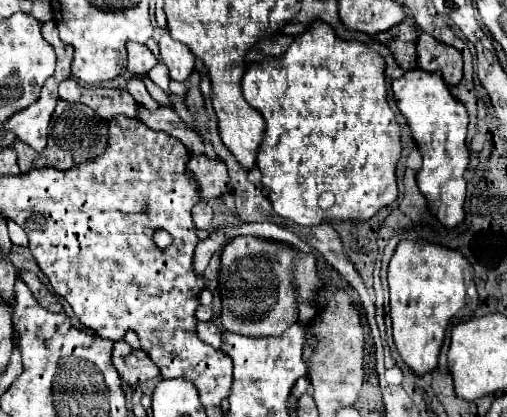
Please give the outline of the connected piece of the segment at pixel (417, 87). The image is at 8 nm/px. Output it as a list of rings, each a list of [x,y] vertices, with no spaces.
[[[410,69],[400,79],[392,81],[392,93],[424,157],[424,165],[418,171],[418,187],[428,199],[428,207],[440,219],[440,223],[444,223],[446,227],[454,227],[464,219],[464,171],[470,159],[466,147],[466,109],[458,99],[452,97],[438,71],[428,73],[422,69]]]

